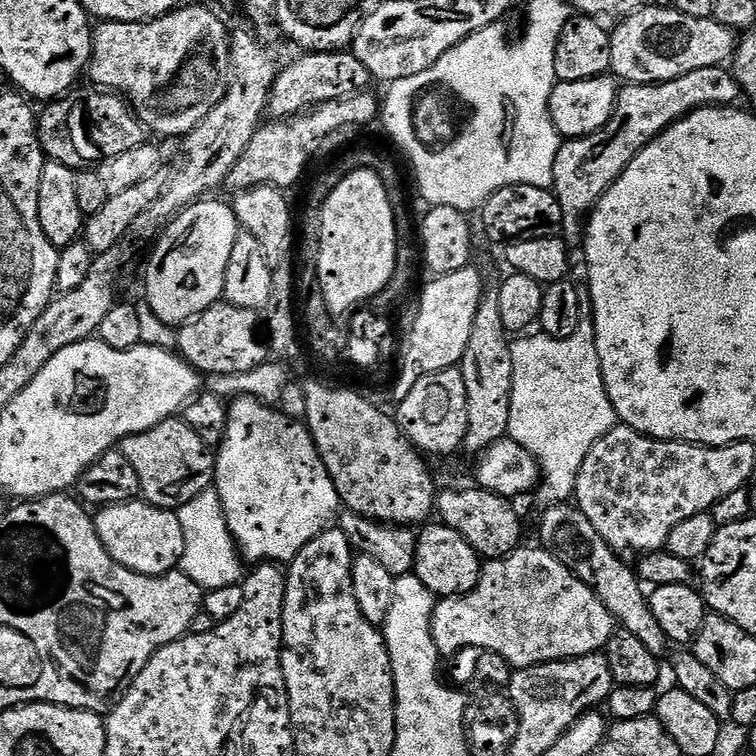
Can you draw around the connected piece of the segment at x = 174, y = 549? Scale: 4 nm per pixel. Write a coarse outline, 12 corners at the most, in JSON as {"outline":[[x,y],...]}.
{"outline":[[134,499],[95,513],[102,546],[143,576],[184,553],[179,515]]}

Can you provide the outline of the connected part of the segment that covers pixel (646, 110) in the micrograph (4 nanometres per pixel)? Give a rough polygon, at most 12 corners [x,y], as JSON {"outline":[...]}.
{"outline":[[706,66],[661,84],[625,83],[606,126],[565,139],[551,189],[562,236],[588,217],[643,148],[740,84]]}

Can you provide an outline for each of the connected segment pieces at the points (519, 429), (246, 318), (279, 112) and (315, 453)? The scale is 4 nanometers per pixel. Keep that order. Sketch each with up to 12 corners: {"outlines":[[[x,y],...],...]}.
{"outlines":[[[585,318],[512,344],[508,436],[540,461],[538,496],[573,499],[617,427]],[[217,302],[178,332],[205,377],[269,363],[261,313]],[[355,51],[279,69],[268,112],[287,120],[349,100],[374,77]],[[228,404],[214,490],[245,561],[287,566],[340,495],[312,433]]]}

